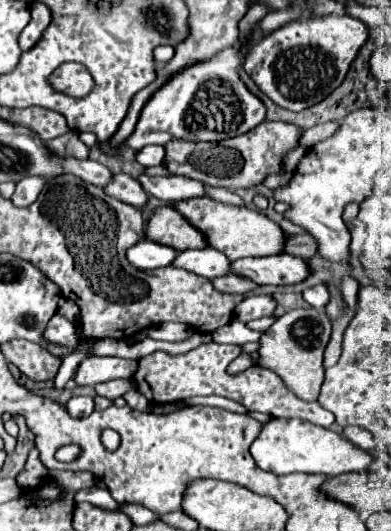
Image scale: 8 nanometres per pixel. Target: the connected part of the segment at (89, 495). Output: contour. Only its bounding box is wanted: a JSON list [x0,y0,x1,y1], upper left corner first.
[74,486,118,510]

